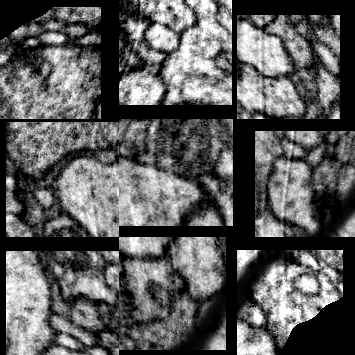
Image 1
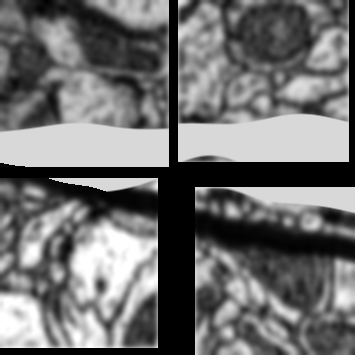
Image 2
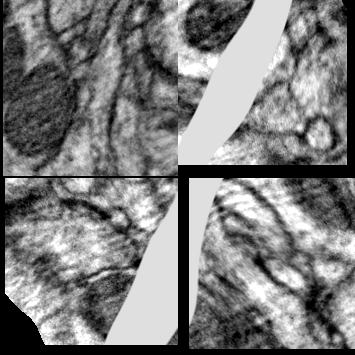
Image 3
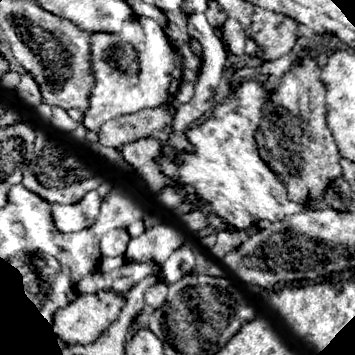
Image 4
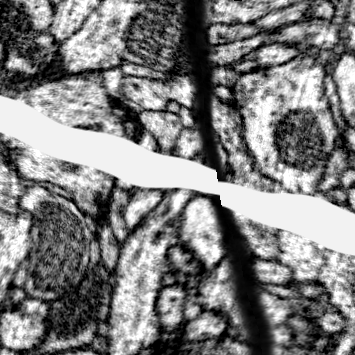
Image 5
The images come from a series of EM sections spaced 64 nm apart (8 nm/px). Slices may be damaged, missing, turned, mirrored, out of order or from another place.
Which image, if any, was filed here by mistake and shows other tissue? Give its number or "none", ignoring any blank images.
1

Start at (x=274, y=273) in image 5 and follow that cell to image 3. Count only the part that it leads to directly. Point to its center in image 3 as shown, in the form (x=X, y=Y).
(x=321, y=135)

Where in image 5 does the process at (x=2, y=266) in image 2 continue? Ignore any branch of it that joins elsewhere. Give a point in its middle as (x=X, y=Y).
(x=220, y=35)

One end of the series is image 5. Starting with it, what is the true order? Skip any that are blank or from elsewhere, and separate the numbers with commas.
5, 3, 4, 2

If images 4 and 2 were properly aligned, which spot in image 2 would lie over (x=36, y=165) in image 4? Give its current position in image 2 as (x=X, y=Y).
(x=311, y=294)

